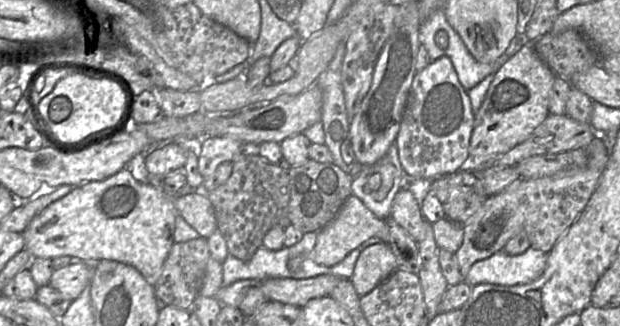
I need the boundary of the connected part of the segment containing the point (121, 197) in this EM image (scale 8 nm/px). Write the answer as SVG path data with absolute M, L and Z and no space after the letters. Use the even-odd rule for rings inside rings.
M128 168L102 181L90 181L74 187L70 193L48 205L37 214L22 232L25 249L32 258L53 259L70 256L89 264L112 260L136 268L152 285L162 272L164 262L173 246L176 216L181 215L201 237L209 238L218 228L214 207L202 190L169 198L149 184L137 181Z

